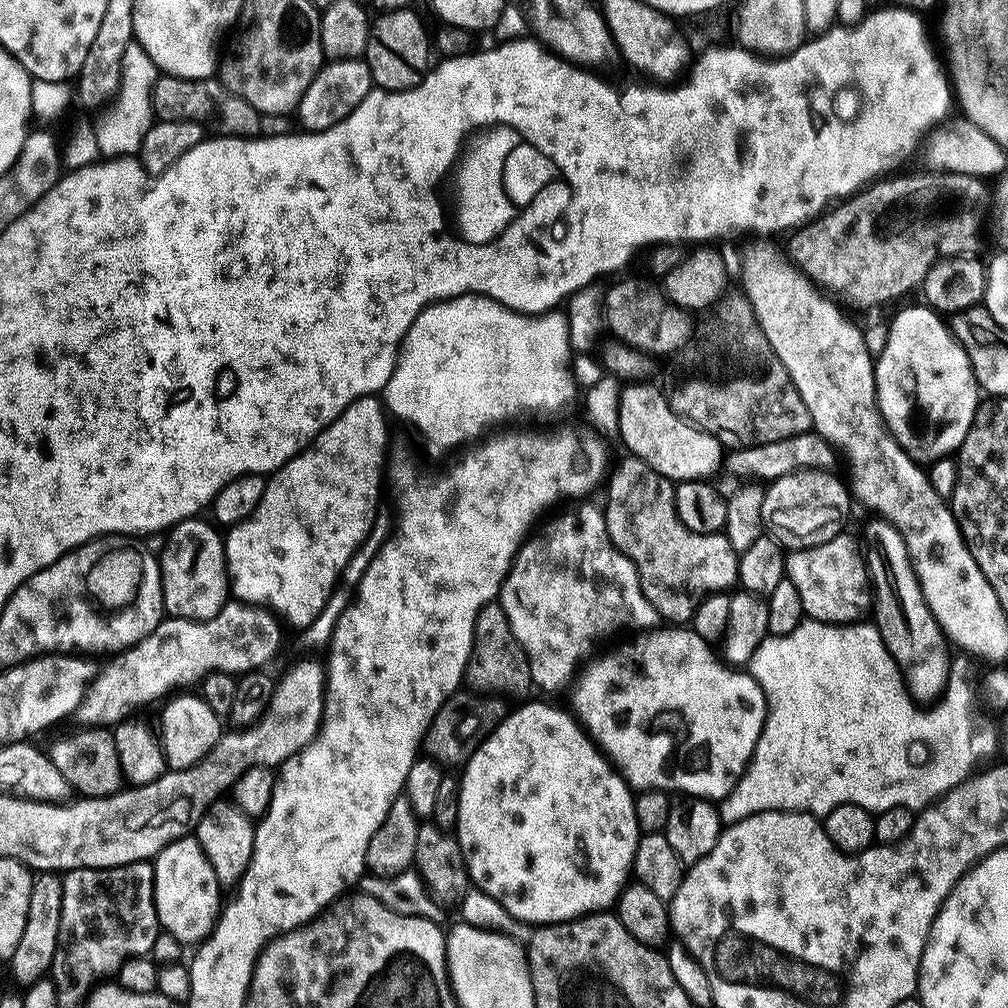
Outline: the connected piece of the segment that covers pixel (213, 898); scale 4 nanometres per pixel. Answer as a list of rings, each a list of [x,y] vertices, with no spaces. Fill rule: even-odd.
[[[195,835],[180,836],[157,854],[152,864],[152,889],[163,931],[174,934],[185,946],[199,945],[212,933],[222,907],[222,886]]]

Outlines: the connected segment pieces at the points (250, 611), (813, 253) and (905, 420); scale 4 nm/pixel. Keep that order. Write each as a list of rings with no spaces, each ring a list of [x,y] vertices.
[[[229,602],[214,614],[209,620],[177,620],[165,618],[149,636],[143,636],[131,648],[123,649],[119,654],[113,655],[108,665],[97,671],[92,679],[92,685],[86,690],[84,700],[77,706],[75,719],[81,720],[84,726],[114,726],[118,724],[130,708],[140,708],[151,700],[165,699],[166,692],[180,690],[183,684],[195,685],[204,679],[210,672],[231,672],[243,674],[263,669],[276,656],[280,648],[281,621],[269,609],[255,604],[243,602]]]
[[[923,171],[912,172],[909,176],[892,174],[881,178],[847,197],[836,206],[838,208],[833,207],[804,227],[795,229],[787,237],[787,259],[821,289],[829,293],[837,292],[832,294],[845,296],[860,308],[872,308],[875,304],[896,300],[915,288],[917,291],[940,260],[976,256],[980,248],[980,235],[984,232],[984,219],[988,216],[988,203],[994,200],[993,189],[989,185],[987,188],[984,185],[987,183],[978,176]]]
[[[927,306],[919,307],[902,309],[888,324],[886,350],[882,350],[882,354],[874,360],[876,397],[892,437],[910,453],[913,460],[933,462],[951,457],[959,449],[960,443],[972,429],[976,409],[982,403],[982,389],[976,382],[966,350],[956,341],[951,327],[940,321],[943,320],[941,313]]]

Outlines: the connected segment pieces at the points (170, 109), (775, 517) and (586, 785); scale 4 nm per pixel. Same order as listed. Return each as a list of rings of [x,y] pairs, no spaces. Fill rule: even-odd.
[[[167,74],[157,75],[152,86],[152,114],[156,120],[198,120],[205,125],[213,124],[215,131],[221,136],[260,135],[258,122],[261,113],[246,98],[228,91],[219,79],[191,80]]]
[[[803,468],[801,472],[791,472],[771,481],[763,489],[762,522],[764,532],[780,543],[785,550],[813,548],[845,531],[848,511],[854,505],[850,488],[836,477],[835,471]]]
[[[524,704],[521,708],[513,707],[511,711],[509,711],[507,718],[473,750],[471,756],[468,757],[466,763],[463,765],[462,770],[464,770],[464,776],[461,775],[459,777],[460,797],[458,798],[458,818],[454,825],[454,835],[458,846],[462,850],[462,858],[466,862],[469,881],[471,881],[479,891],[490,894],[490,898],[494,898],[494,902],[498,902],[506,910],[510,910],[510,914],[514,918],[518,918],[523,924],[529,926],[557,924],[558,922],[566,922],[567,920],[576,920],[579,916],[589,916],[591,912],[602,912],[611,909],[613,905],[615,905],[617,898],[620,897],[620,891],[623,890],[625,884],[629,883],[630,877],[633,875],[632,863],[634,862],[634,854],[638,850],[638,842],[642,835],[640,827],[638,826],[638,818],[634,814],[633,789],[628,787],[627,782],[624,781],[623,776],[621,776],[619,771],[614,767],[612,761],[601,751],[596,740],[588,734],[584,724],[582,724],[567,707],[564,708],[555,708],[552,704]]]

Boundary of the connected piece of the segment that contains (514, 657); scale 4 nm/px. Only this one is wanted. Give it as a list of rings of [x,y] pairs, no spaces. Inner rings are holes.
[[[499,602],[482,606],[474,626],[474,642],[464,678],[469,689],[485,694],[499,694],[505,698],[524,696],[533,687],[526,654],[510,630],[510,622]]]

